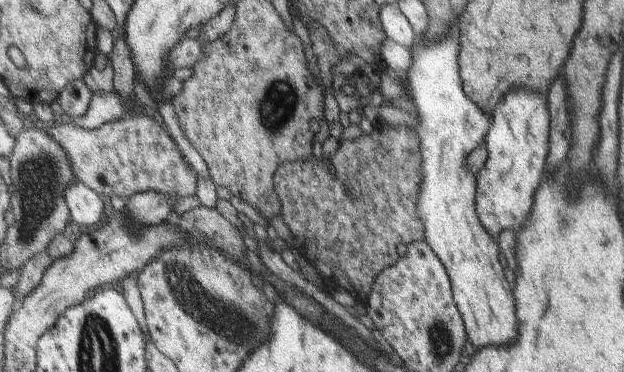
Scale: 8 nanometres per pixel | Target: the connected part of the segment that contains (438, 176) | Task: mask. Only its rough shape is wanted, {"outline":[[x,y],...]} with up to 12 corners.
{"outline":[[458,17],[413,35],[414,209],[472,349],[516,339],[466,155],[488,119],[462,93]]}

